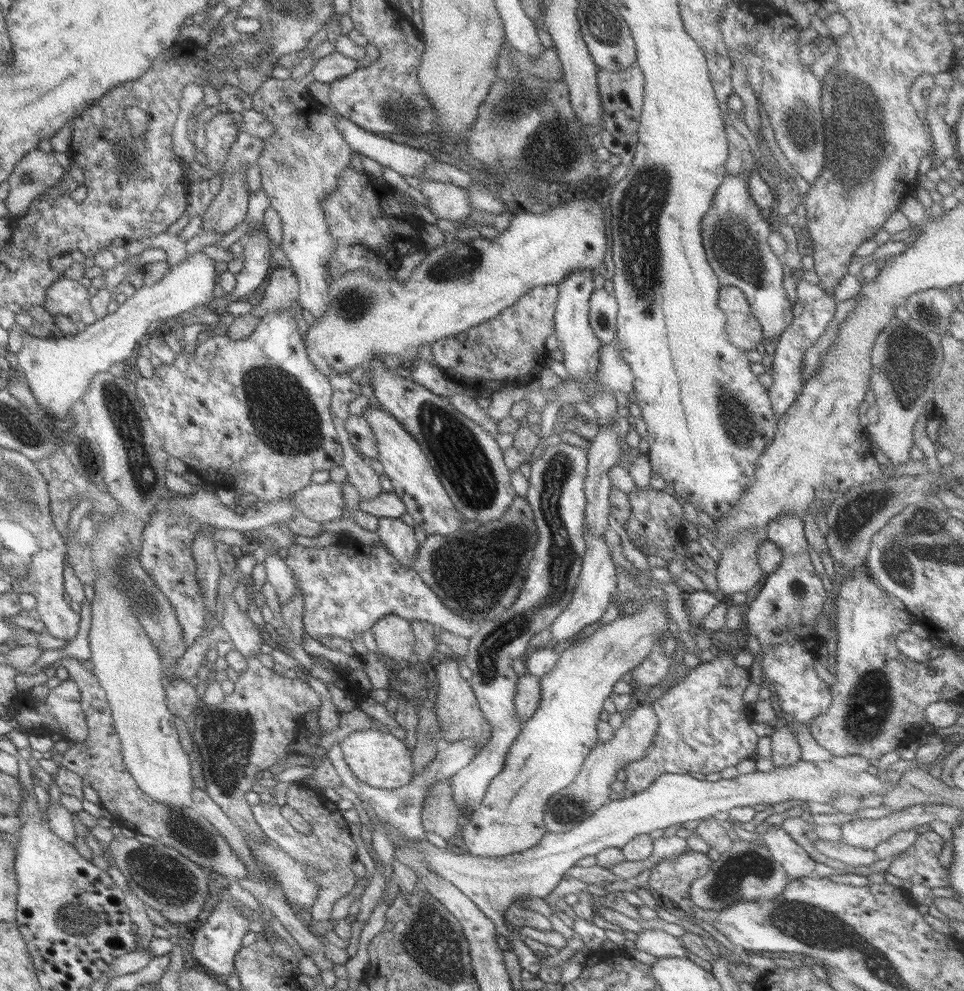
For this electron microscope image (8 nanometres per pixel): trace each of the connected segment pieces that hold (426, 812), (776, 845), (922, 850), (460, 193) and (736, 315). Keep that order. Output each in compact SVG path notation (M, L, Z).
M449 780L435 781L427 787L423 808L421 809L421 827L427 833L433 833L445 841L450 840L463 818L453 803L453 793Z
M768 825L767 831L762 834L761 845L768 851L771 860L782 866L788 880L814 874L815 861L786 834L784 827Z
M928 831L920 834L906 850L903 850L885 872L909 884L921 884L925 888L948 886L946 869L941 867L937 856L942 850L941 836Z
M427 180L420 181L418 189L436 219L459 222L469 217L472 208L467 200L467 189Z
M722 286L716 304L725 314L724 332L732 346L745 352L759 349L763 334L743 294L735 286Z

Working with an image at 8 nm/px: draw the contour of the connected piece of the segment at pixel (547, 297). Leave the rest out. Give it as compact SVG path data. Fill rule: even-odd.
M557 285L531 288L511 306L495 315L495 317L479 323L462 333L446 337L444 340L431 344L433 363L449 380L453 380L455 383L470 389L505 381L511 381L511 384L515 384L515 386L524 387L533 380L537 380L539 372L547 366L548 358L544 345L547 337L555 332L553 328L553 313L557 302L556 297Z

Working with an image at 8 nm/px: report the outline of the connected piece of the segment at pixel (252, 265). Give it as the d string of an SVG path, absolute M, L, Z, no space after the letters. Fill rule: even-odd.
M262 224L257 233L243 240L242 269L234 276L235 285L230 294L217 293L215 298L207 303L207 310L213 314L223 314L225 307L235 300L248 298L254 295L257 287L268 277L269 248L268 238Z

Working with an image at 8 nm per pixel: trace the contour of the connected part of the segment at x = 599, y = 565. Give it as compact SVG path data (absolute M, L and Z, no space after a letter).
M583 528L583 542L585 542L585 550L581 557L580 570L570 601L549 625L551 640L555 647L562 643L563 640L573 639L573 636L579 630L583 630L587 624L593 624L593 622L597 621L605 612L605 608L609 606L609 594L616 593L615 566L613 566L607 551L605 541L603 538L597 537L597 535L591 535L587 529Z

